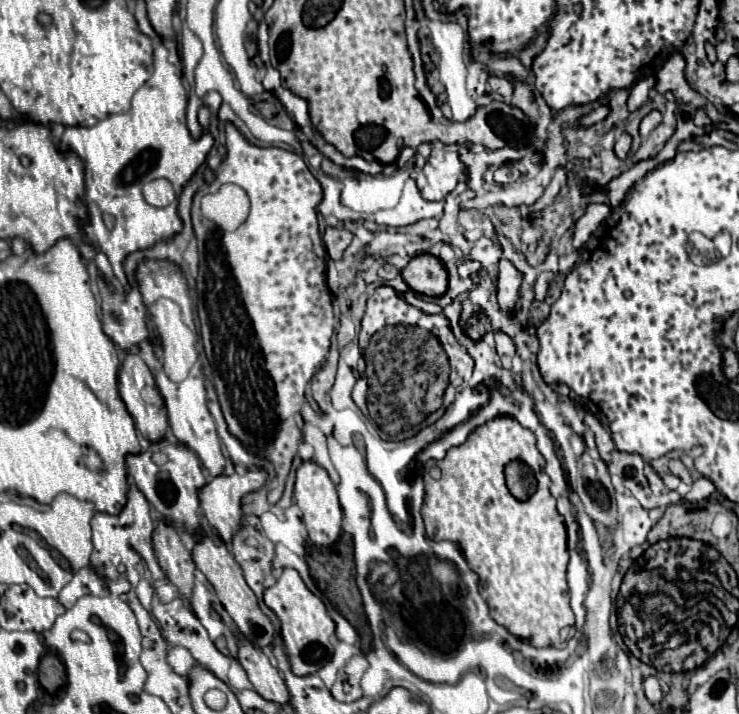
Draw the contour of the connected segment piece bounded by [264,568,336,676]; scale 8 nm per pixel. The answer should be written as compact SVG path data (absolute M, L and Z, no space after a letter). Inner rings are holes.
M294 568L282 570L276 584L264 592L264 602L268 608L276 612L276 616L282 622L282 640L288 650L288 658L290 658L294 674L298 676L314 674L332 660L334 644L330 638L336 632L336 624L326 612L326 606L322 604L322 600L306 588L304 580Z

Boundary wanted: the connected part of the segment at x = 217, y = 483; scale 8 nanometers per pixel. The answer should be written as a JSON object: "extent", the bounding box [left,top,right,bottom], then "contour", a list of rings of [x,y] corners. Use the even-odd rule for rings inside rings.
{"extent":[200,470,268,546],"contour":[[[264,470],[258,472],[244,472],[244,474],[232,474],[232,476],[216,476],[212,478],[200,492],[200,508],[202,508],[202,516],[204,520],[214,526],[220,534],[220,538],[230,546],[230,540],[234,538],[234,532],[240,530],[242,522],[244,522],[244,512],[242,512],[242,498],[246,494],[252,494],[256,490],[260,490],[268,480],[268,474]]]}

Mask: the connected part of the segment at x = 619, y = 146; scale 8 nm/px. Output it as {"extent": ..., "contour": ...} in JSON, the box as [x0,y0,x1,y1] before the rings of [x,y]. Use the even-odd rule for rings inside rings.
{"extent":[614,134,632,160],"contour":[[[622,134],[620,136],[620,140],[616,142],[616,146],[614,146],[614,152],[616,152],[616,156],[620,158],[620,160],[624,160],[626,158],[626,154],[630,152],[630,144],[632,144],[632,138],[630,138],[630,134]]]}

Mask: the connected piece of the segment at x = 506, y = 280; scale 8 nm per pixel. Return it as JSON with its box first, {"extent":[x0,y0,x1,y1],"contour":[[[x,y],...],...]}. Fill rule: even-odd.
{"extent":[498,258,522,312],"contour":[[[502,258],[498,264],[500,264],[498,304],[500,304],[502,310],[516,312],[518,310],[518,302],[520,302],[518,288],[520,288],[520,282],[522,282],[522,274],[506,258]]]}

